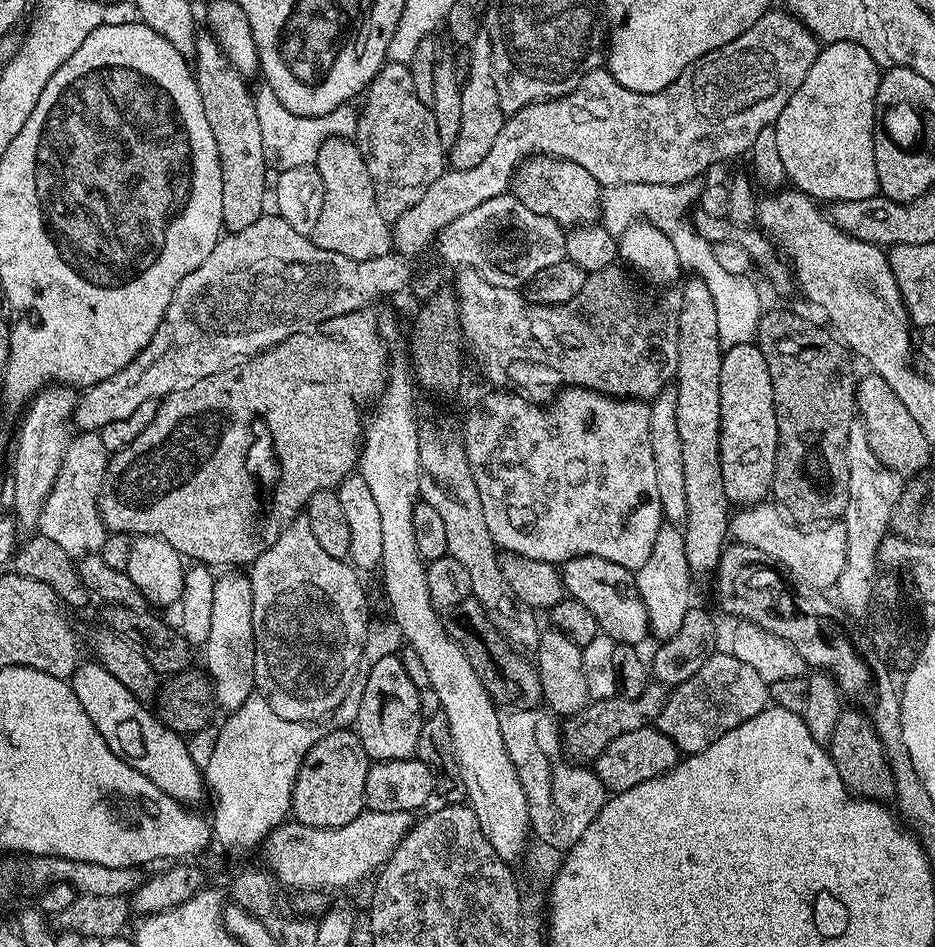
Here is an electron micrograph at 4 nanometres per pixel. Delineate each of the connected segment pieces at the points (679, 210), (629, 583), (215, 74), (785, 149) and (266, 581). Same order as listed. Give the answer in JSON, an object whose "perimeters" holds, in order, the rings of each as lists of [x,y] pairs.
{"perimeters":[[[[692,182],[687,184],[624,184],[624,192],[628,192],[628,196],[640,196],[640,200],[644,200],[644,208],[652,212],[650,221],[665,232],[674,244],[676,256],[683,271],[696,275],[707,284],[717,311],[721,347],[727,350],[736,345],[751,343],[756,337],[757,326],[760,325],[760,319],[764,313],[760,294],[751,281],[751,277],[727,273],[715,261],[709,241],[697,234],[695,228],[685,219],[697,199],[697,185]]],[[[575,556],[564,561],[560,568],[560,577],[564,583],[565,593],[571,599],[582,602],[582,606],[586,606],[586,610],[590,610],[590,614],[594,614],[601,633],[608,635],[618,644],[634,644],[640,646],[643,645],[642,642],[644,639],[649,639],[650,633],[648,630],[646,606],[638,594],[638,586],[636,585],[633,569],[627,568],[626,566],[618,566],[618,562],[609,562],[607,558]]],[[[204,30],[196,37],[194,53],[194,75],[198,86],[198,95],[202,98],[202,110],[206,114],[206,122],[214,134],[214,146],[218,146],[218,162],[222,170],[222,222],[225,233],[246,230],[246,226],[254,226],[260,216],[265,215],[264,187],[269,187],[270,165],[264,160],[262,150],[262,130],[258,126],[258,110],[253,89],[248,89],[249,81],[226,58],[222,46],[212,37],[212,33]]],[[[858,42],[824,44],[814,66],[810,66],[810,74],[802,78],[802,86],[794,90],[778,114],[774,131],[784,175],[813,200],[861,200],[879,193],[874,132],[881,75],[881,65],[870,58],[866,46],[858,46]]],[[[306,518],[293,520],[290,526],[286,526],[286,530],[282,530],[282,534],[278,534],[278,542],[274,542],[274,546],[270,546],[270,550],[266,550],[258,559],[252,561],[250,579],[252,581],[252,593],[254,594],[254,642],[256,643],[254,674],[256,675],[256,688],[279,717],[290,719],[292,722],[320,722],[328,718],[339,702],[342,701],[342,698],[345,697],[346,690],[349,689],[350,682],[354,679],[355,671],[358,670],[362,650],[370,631],[368,596],[364,593],[364,588],[360,585],[360,576],[355,570],[357,571],[348,560],[330,558],[330,554],[326,554],[326,550],[322,550],[318,538],[314,538],[314,530],[310,528],[310,522]]]]}

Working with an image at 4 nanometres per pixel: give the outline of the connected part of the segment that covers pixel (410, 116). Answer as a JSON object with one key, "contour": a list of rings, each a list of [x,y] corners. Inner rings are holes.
{"contour":[[[388,62],[385,63],[378,75],[376,75],[376,77],[372,79],[371,84],[368,85],[366,89],[366,97],[368,96],[368,98],[364,102],[364,108],[362,104],[362,109],[359,111],[360,121],[358,122],[358,130],[356,131],[354,142],[360,147],[360,153],[366,162],[366,170],[370,170],[370,178],[374,182],[374,190],[376,191],[378,211],[382,213],[382,218],[389,222],[394,222],[399,216],[406,214],[406,210],[410,210],[410,206],[414,206],[414,202],[418,202],[423,198],[426,194],[426,190],[430,186],[430,182],[437,180],[446,170],[446,150],[442,146],[442,138],[438,138],[438,122],[434,122],[434,114],[432,113],[429,101],[425,99],[425,97],[423,100],[419,94],[421,95],[418,91],[418,85],[413,82],[408,65]]]}

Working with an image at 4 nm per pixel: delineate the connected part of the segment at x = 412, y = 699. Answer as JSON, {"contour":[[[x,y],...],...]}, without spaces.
{"contour":[[[399,655],[387,656],[374,662],[354,725],[354,731],[369,761],[411,760],[415,757],[418,730],[422,723],[419,697],[420,689],[414,686],[414,682],[410,682],[410,674],[406,674],[406,666]]]}

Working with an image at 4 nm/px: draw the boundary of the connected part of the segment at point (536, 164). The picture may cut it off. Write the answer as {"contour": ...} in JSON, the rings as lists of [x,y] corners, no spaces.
{"contour":[[[535,155],[528,157],[512,176],[511,195],[534,210],[534,214],[542,214],[562,226],[579,226],[595,221],[601,215],[601,184],[589,174],[586,166],[578,166],[578,162],[558,160],[554,156]]]}

